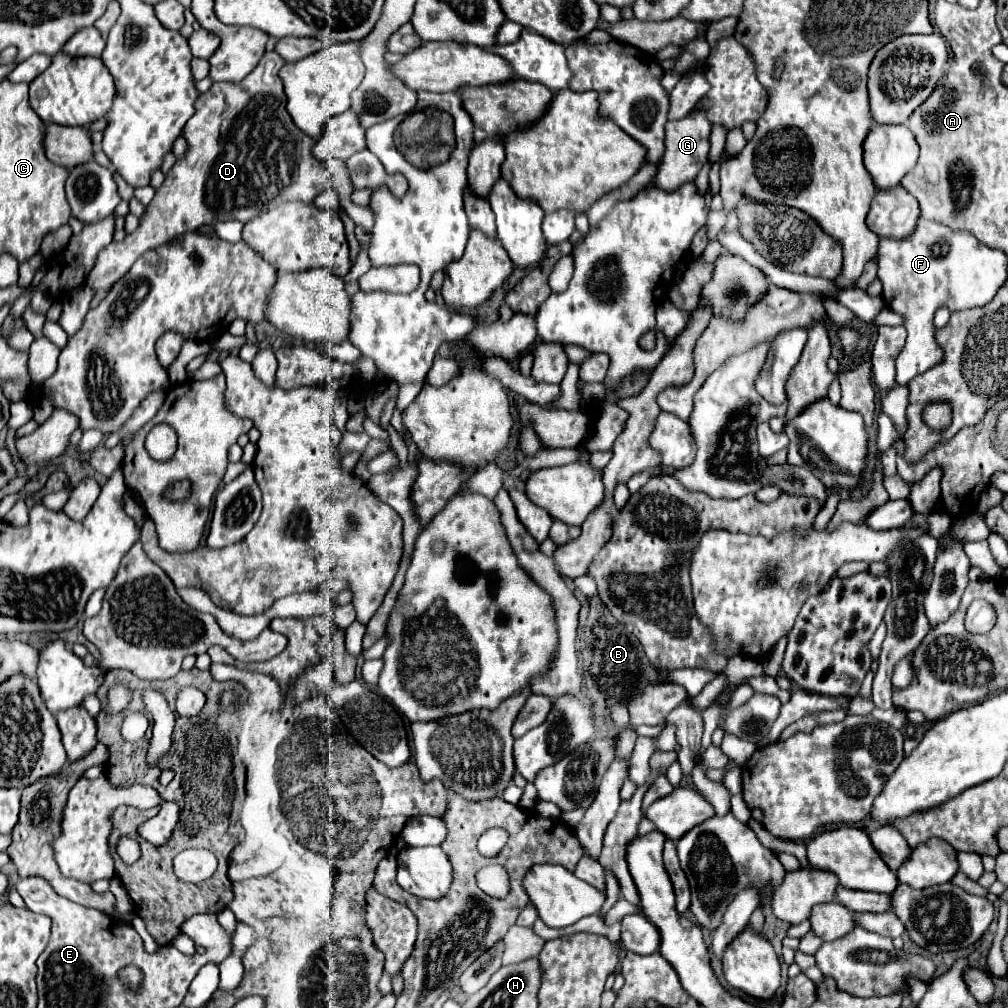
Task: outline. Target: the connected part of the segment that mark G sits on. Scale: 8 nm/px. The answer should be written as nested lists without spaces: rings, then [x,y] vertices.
[[[696,109],[690,115],[686,115],[684,119],[678,121],[668,121],[666,123],[666,153],[660,161],[660,171],[654,179],[654,183],[658,187],[664,187],[668,191],[694,181],[698,171],[702,169],[702,165],[706,165],[706,169],[712,167],[708,159],[708,151],[710,151],[710,131],[712,131],[712,123],[706,117],[704,109]]]

